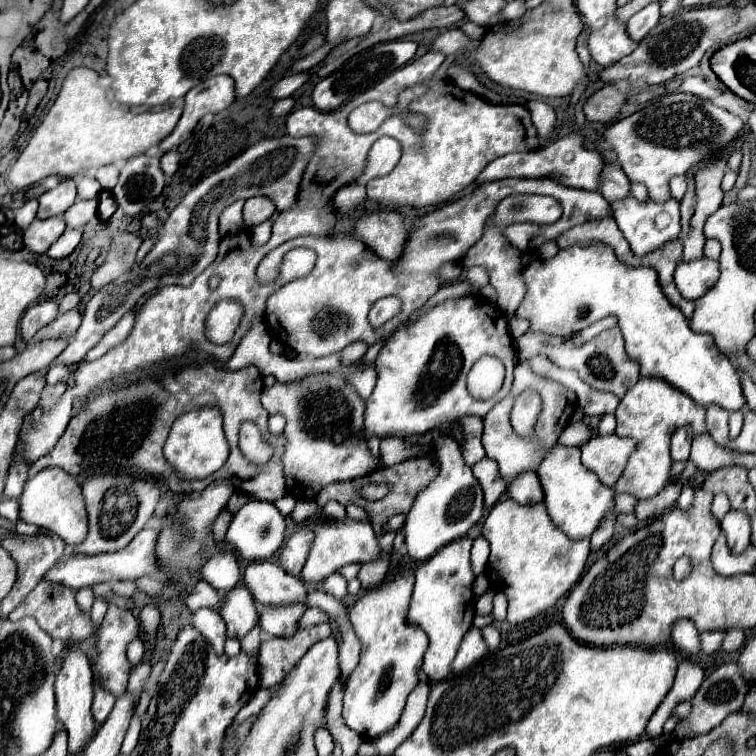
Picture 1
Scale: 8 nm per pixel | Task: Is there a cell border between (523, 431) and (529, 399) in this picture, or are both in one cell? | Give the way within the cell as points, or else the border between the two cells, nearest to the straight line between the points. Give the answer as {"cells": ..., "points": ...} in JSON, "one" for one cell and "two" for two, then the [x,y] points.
{"cells":"one","points":[[530,415]]}

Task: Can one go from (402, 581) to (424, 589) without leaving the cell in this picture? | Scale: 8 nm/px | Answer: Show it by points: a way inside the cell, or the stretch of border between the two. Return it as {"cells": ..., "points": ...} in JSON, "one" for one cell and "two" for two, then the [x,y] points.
{"cells":"two","points":[[415,567],[416,581],[408,610],[408,622],[421,627],[429,638],[429,646],[424,656],[422,669]]}

